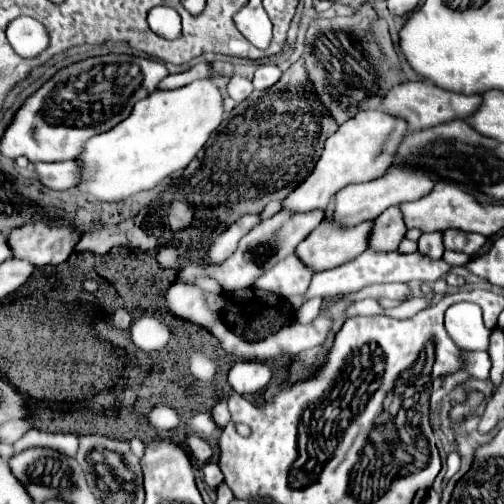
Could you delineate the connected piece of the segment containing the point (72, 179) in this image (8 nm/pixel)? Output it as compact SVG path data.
M38 162L34 164L36 168L36 180L50 188L50 190L68 190L72 188L78 178L76 178L76 164L74 162Z

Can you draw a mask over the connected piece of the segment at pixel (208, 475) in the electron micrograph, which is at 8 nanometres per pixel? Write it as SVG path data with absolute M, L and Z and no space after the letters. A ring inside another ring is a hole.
M208 462L208 466L204 466L202 472L204 472L204 480L206 480L208 486L214 486L216 488L218 484L224 482L224 476L220 474L220 466L214 464L214 462Z

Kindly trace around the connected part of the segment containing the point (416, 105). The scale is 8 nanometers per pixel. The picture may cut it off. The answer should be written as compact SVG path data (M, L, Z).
M414 80L414 82L404 82L394 86L386 96L384 102L378 110L386 112L386 114L394 114L394 118L404 120L408 126L420 126L420 128L430 128L448 120L464 120L468 118L480 104L480 94L474 96L466 96L466 94L458 94L458 92L450 92L450 90L442 90L432 82L424 82L424 80Z

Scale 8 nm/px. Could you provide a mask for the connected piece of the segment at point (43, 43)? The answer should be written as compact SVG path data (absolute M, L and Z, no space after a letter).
M22 16L8 26L8 42L16 54L32 58L48 46L48 32L38 20Z

